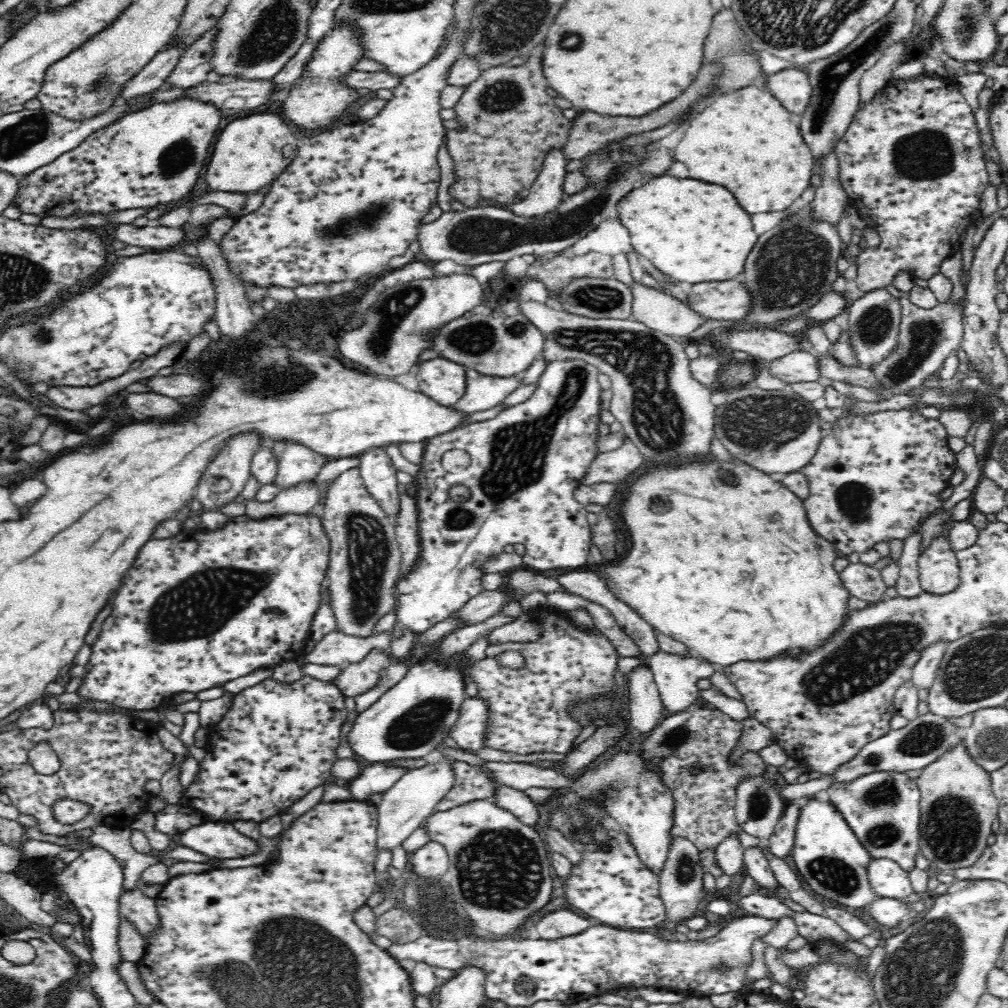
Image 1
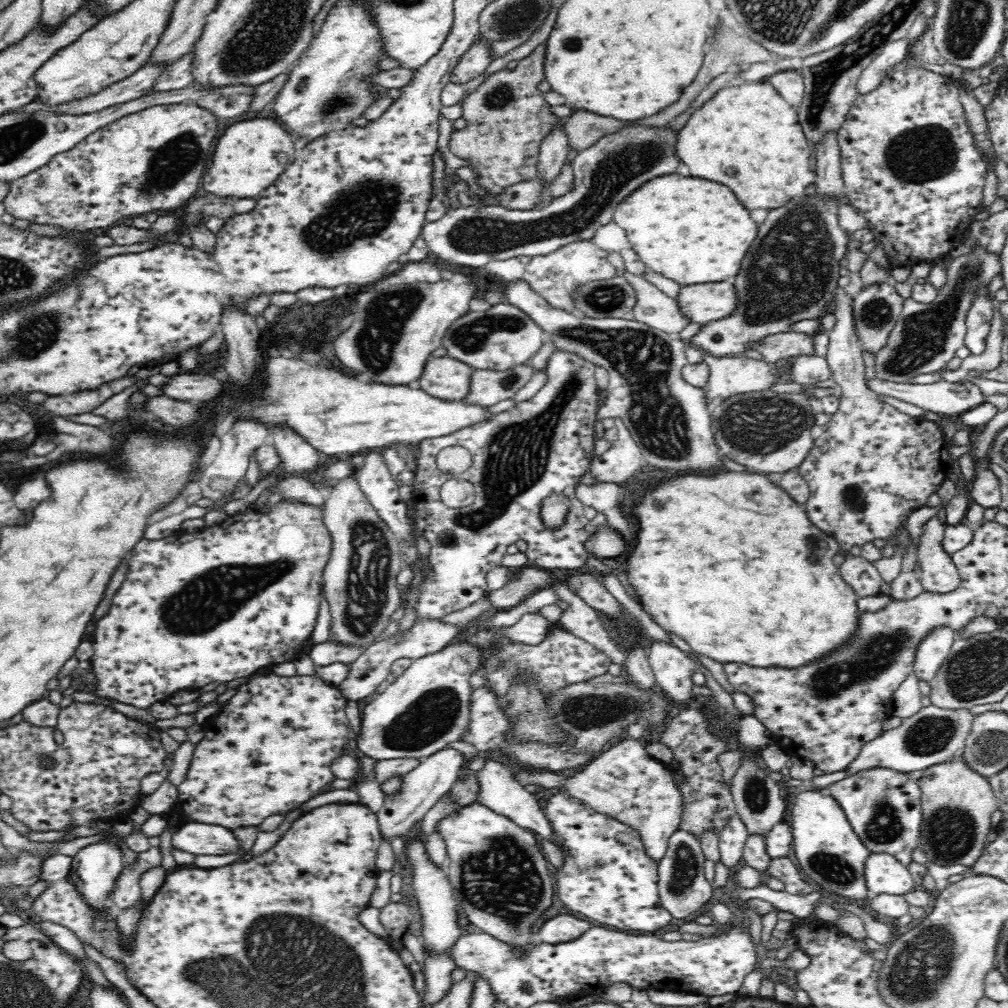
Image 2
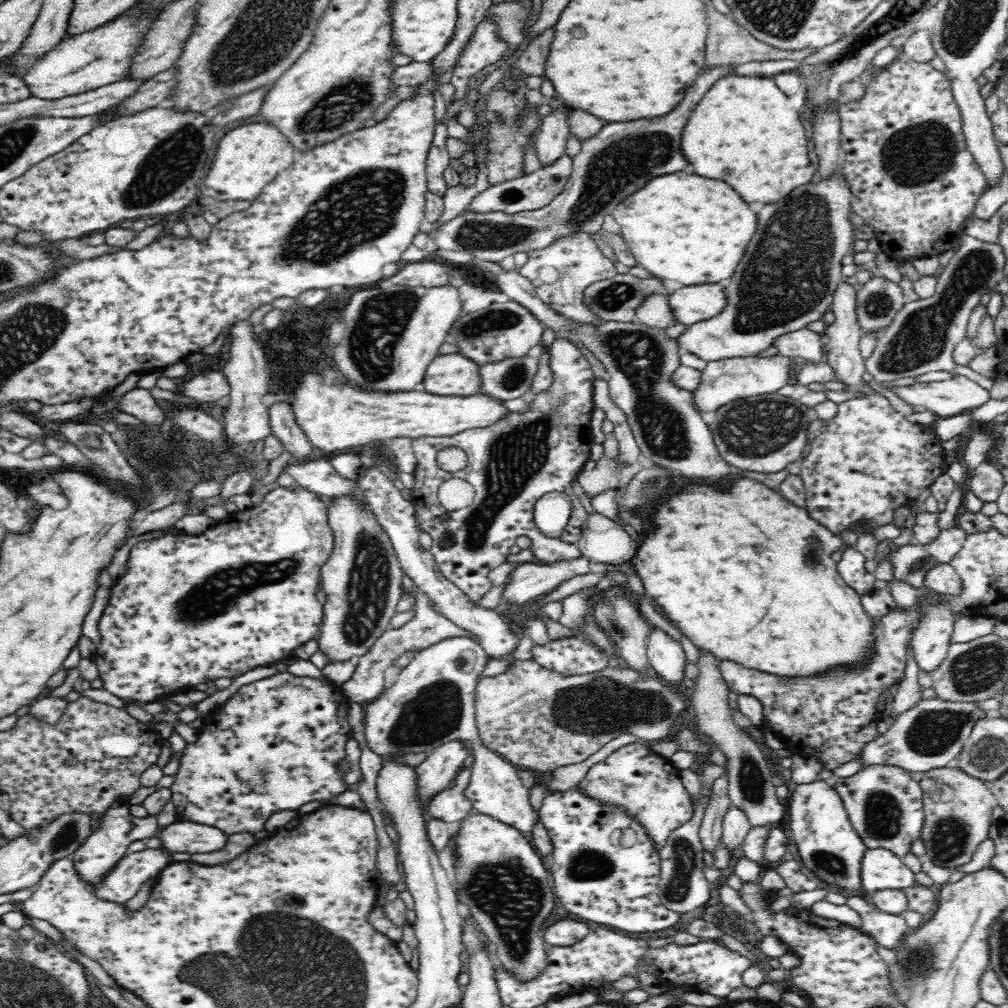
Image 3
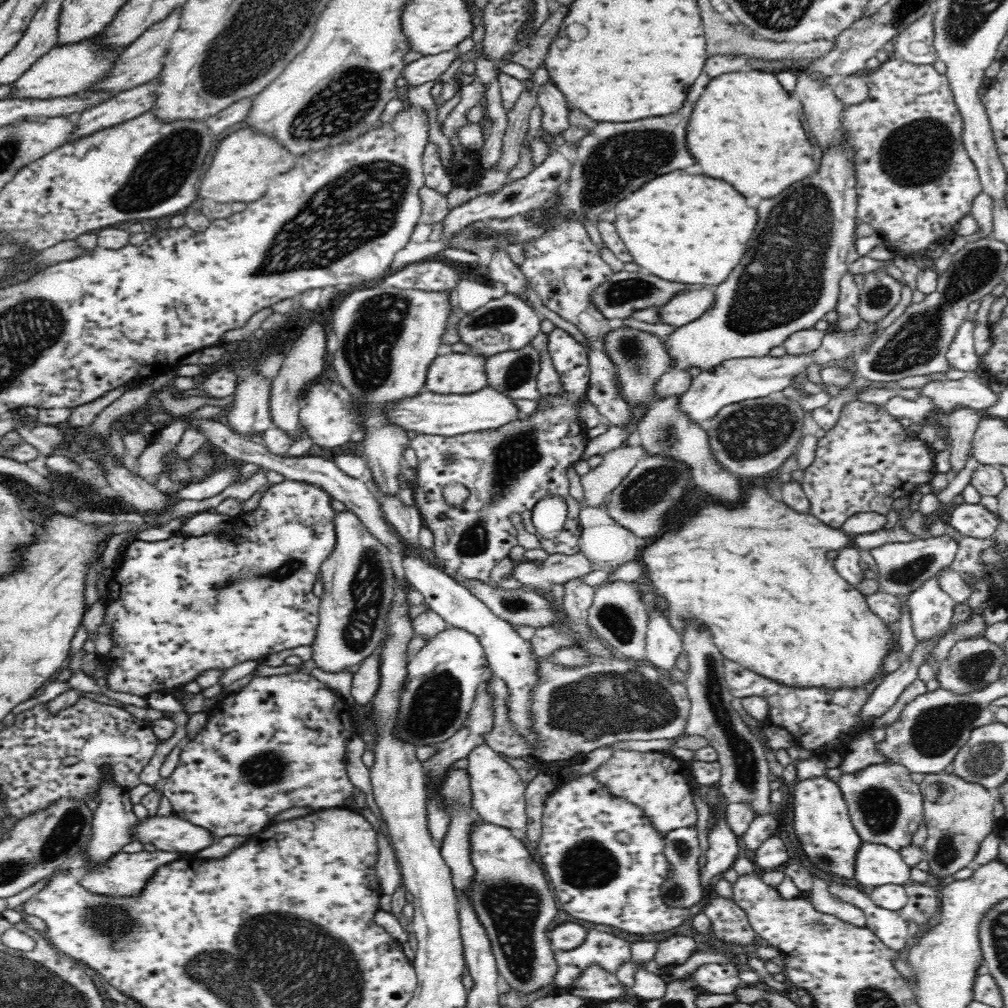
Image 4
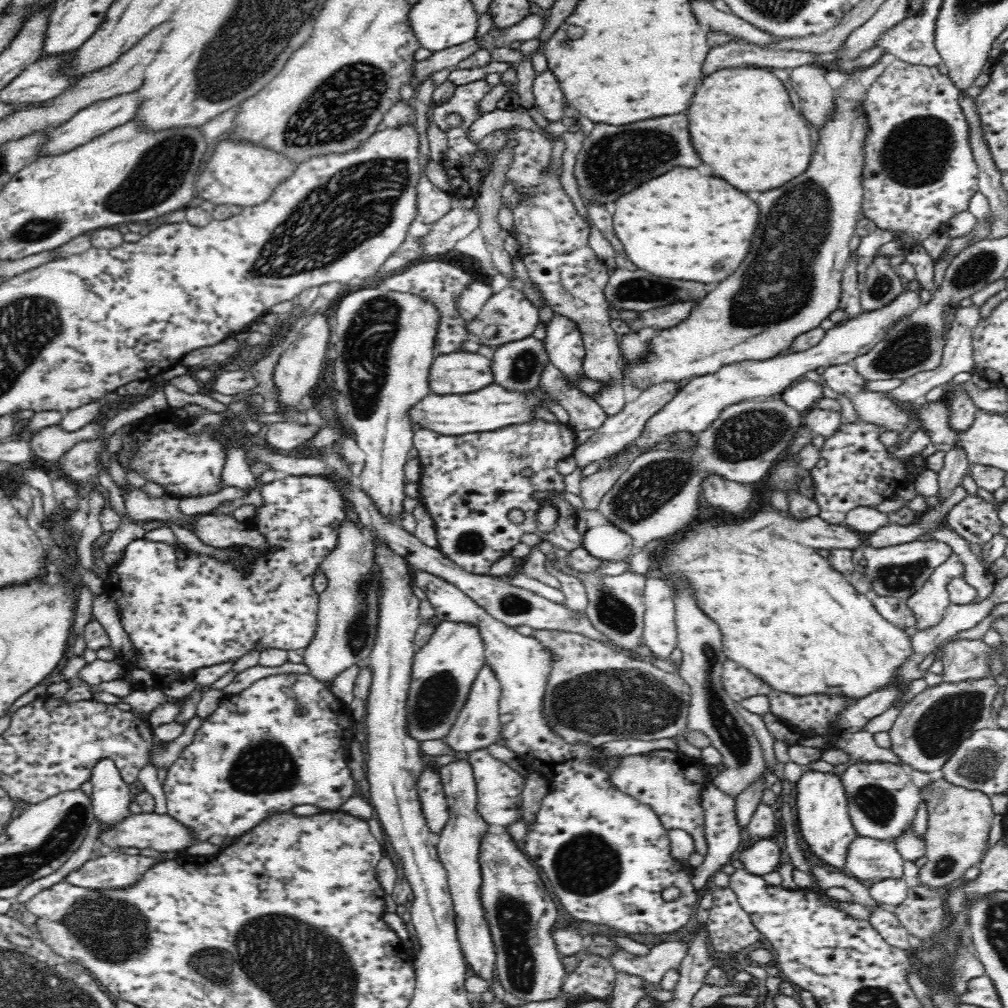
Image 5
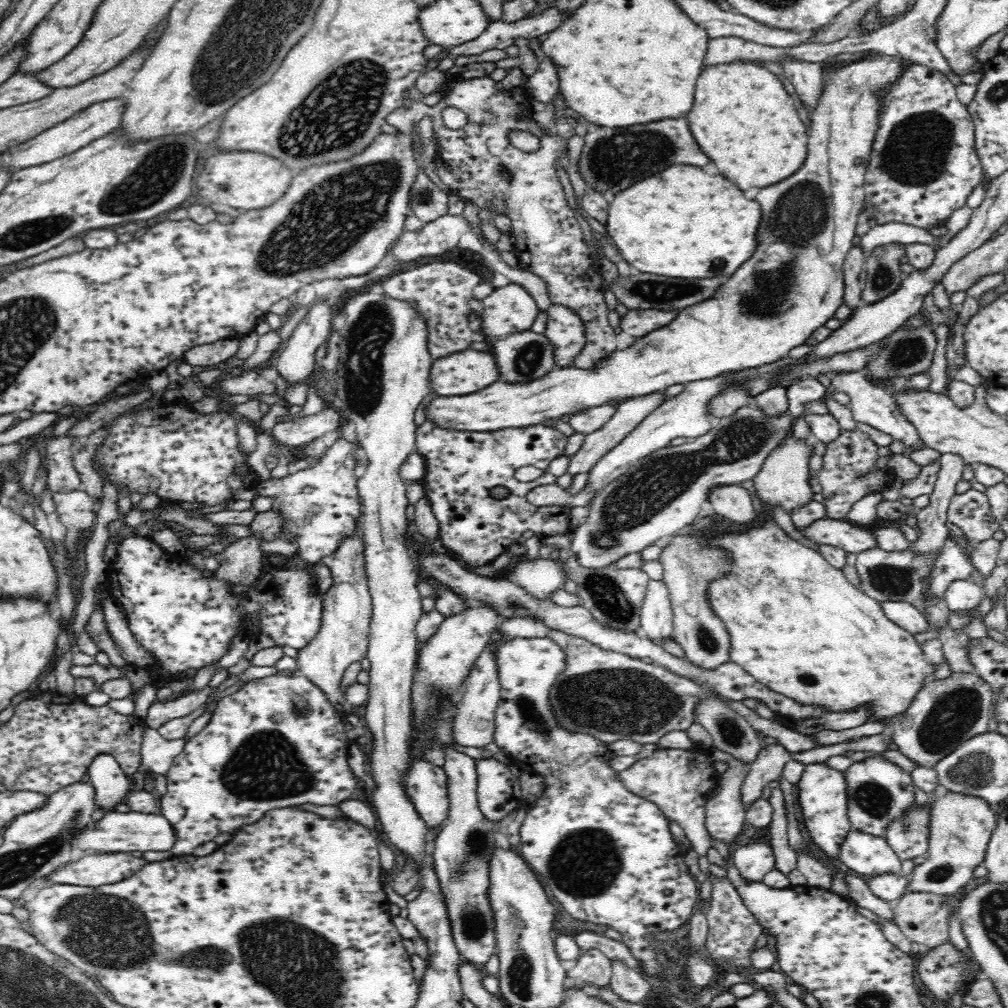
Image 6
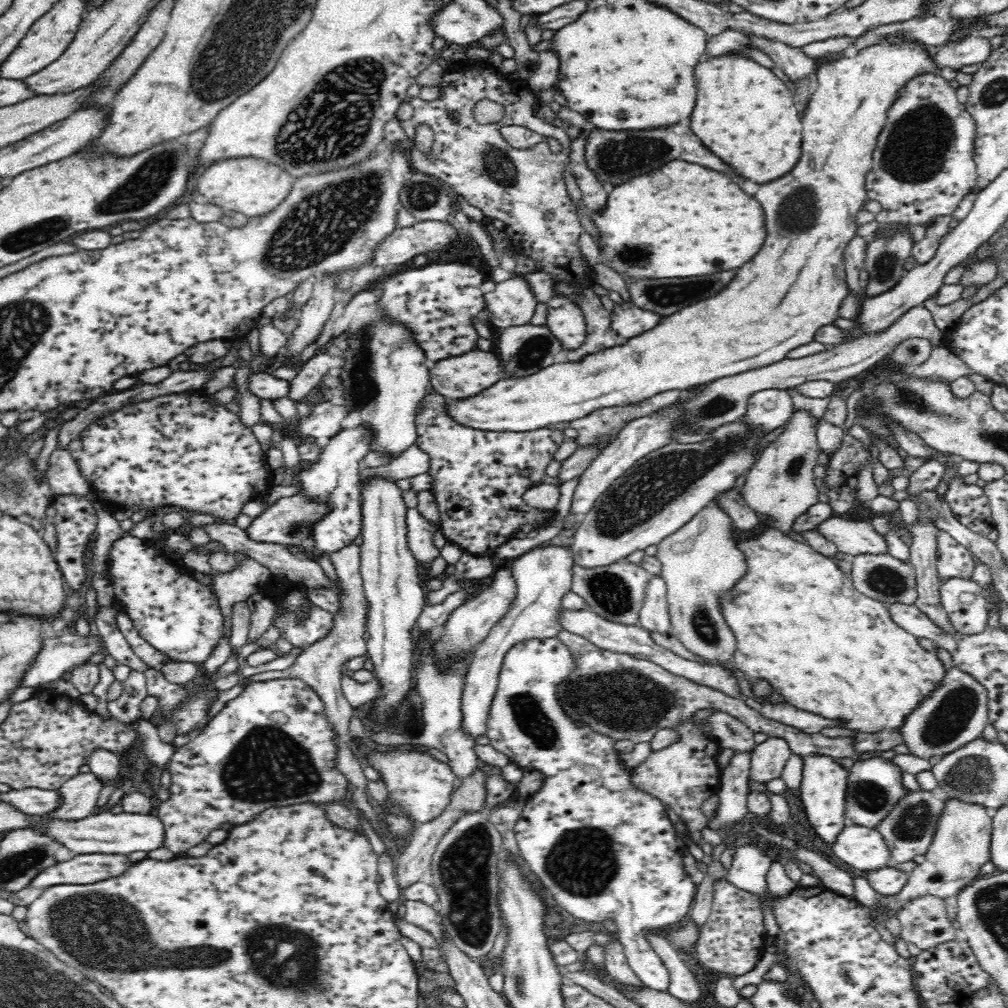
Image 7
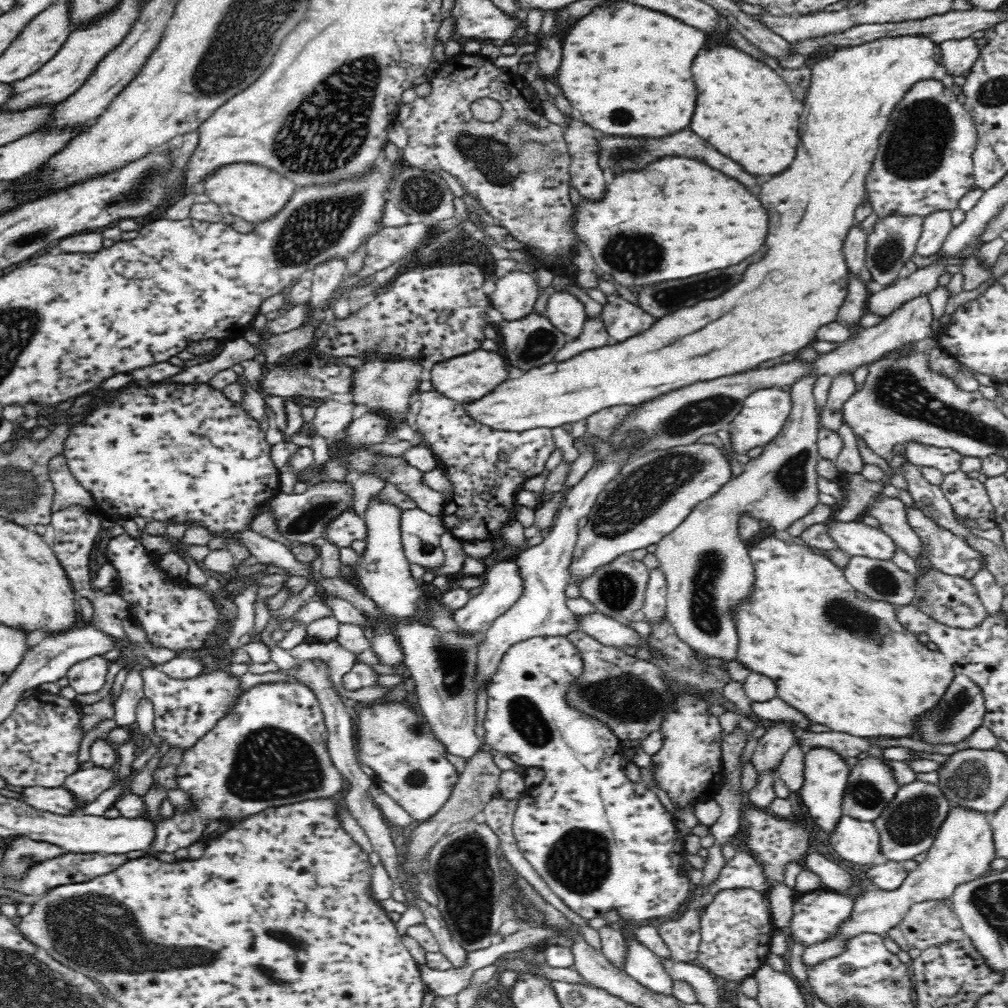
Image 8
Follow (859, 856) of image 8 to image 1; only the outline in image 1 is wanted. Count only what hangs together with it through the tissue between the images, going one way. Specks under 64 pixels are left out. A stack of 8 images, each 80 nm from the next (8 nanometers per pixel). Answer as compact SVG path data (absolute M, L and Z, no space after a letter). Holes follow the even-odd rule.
M888 857L873 858L867 871L872 891L878 898L904 901L913 894L909 872L900 868L896 861Z

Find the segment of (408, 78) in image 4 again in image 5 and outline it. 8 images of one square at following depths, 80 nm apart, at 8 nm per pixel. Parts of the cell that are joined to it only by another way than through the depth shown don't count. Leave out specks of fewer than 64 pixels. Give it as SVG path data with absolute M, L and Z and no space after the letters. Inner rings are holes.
M472 39L468 40L468 42L433 52L429 58L417 63L416 67L412 67L412 73L416 75L418 82L430 79L430 76L440 72L440 70L456 67L459 62L471 57L474 50L478 50L478 41Z

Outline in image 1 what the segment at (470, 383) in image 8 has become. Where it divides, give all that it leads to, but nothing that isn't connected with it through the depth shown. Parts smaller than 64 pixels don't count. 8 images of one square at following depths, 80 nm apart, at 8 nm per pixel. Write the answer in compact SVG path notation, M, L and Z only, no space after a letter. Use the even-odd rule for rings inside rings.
M442 357L429 359L418 368L418 391L426 393L437 404L454 407L463 398L467 369L456 361Z

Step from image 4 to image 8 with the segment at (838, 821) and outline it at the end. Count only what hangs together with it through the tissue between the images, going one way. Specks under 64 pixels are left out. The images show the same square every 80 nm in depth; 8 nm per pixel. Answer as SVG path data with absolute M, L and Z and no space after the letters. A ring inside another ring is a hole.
M823 745L808 748L805 752L805 770L804 770L804 787L800 792L800 797L808 813L812 816L815 823L825 833L832 832L836 822L842 816L842 796L847 790L847 783L851 774L850 768L836 749L825 748Z

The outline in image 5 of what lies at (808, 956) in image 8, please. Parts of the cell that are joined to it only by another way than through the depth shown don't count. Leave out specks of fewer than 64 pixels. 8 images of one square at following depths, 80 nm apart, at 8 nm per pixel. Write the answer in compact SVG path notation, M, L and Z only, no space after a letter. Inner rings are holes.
M940 774L934 775L932 783L919 790L928 808L928 831L924 837L928 861L920 868L919 880L931 888L952 886L967 868L978 866L987 850L988 833L995 817L991 798L981 791L956 787Z

